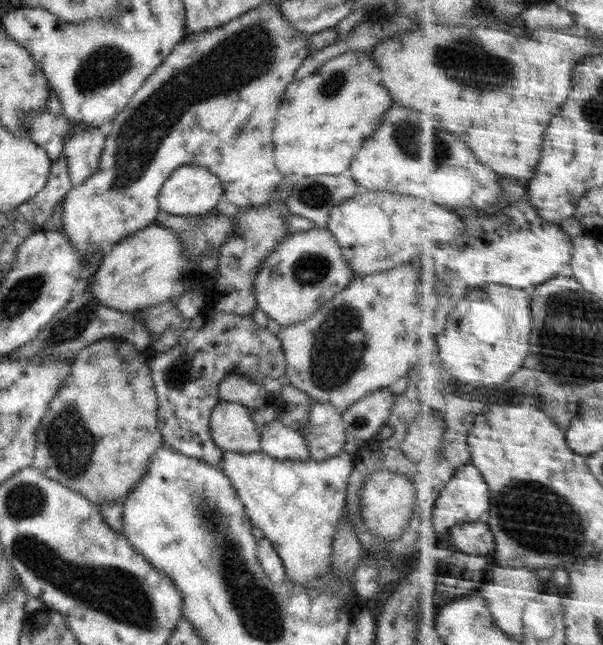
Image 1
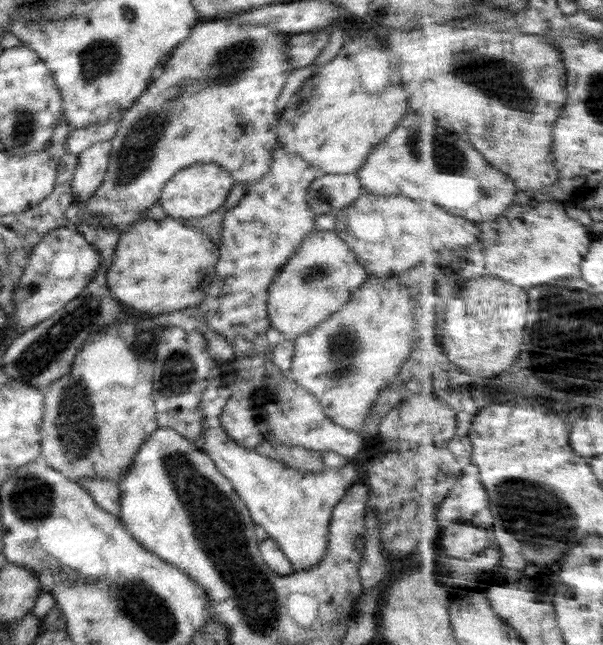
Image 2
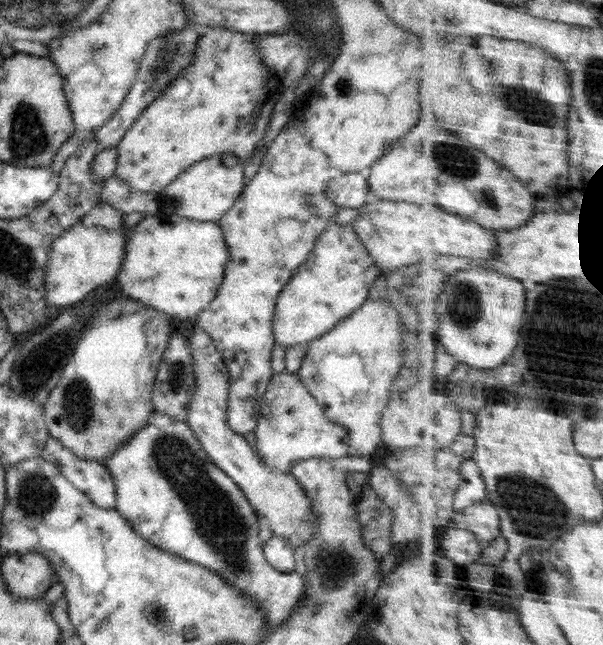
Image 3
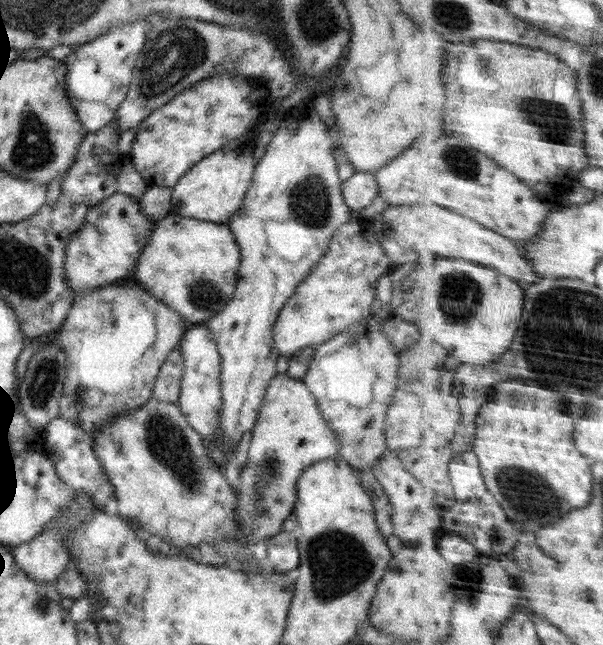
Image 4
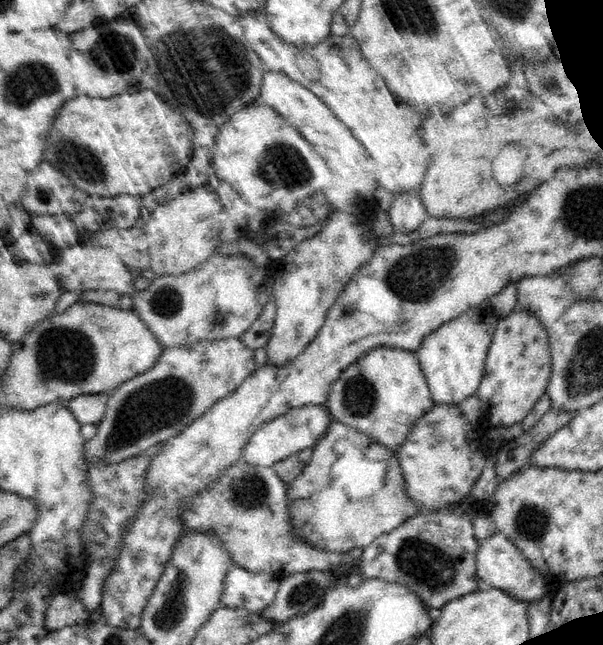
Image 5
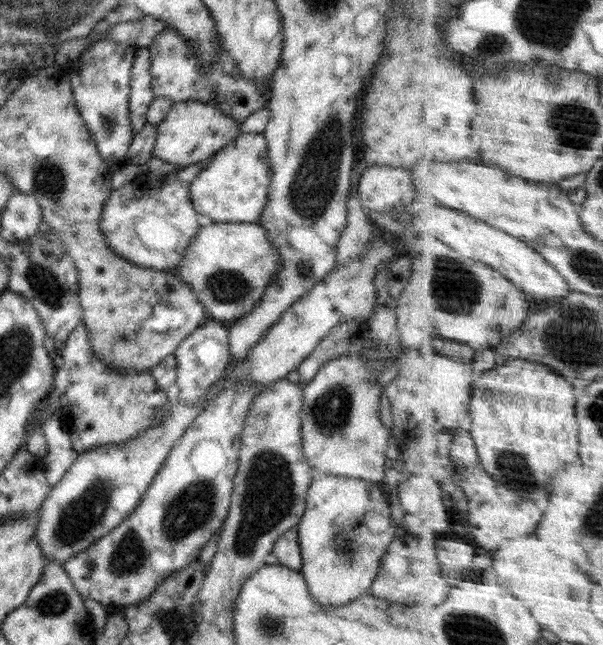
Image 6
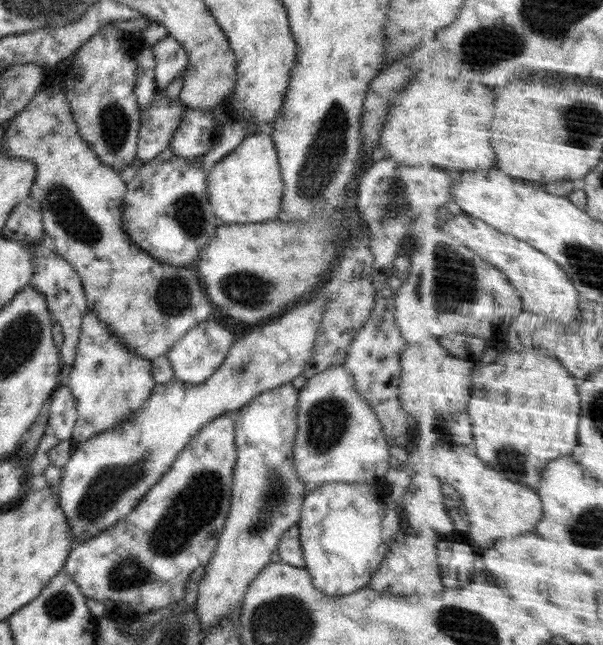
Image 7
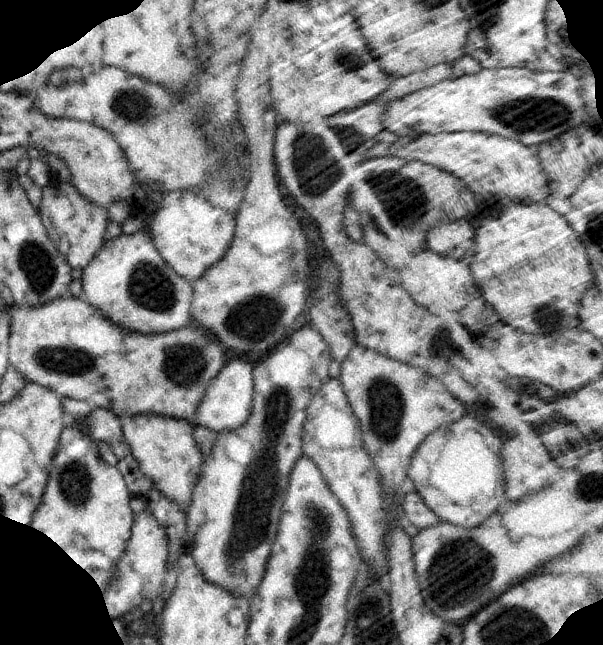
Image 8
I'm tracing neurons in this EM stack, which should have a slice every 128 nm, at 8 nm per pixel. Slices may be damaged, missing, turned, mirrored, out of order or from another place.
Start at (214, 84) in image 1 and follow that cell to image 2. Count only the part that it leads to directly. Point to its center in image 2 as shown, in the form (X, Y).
(216, 101)

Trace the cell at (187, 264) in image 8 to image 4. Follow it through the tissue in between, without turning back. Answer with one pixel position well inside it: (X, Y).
(213, 191)

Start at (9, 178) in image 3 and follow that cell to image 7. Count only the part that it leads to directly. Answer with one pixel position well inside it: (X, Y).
(26, 224)

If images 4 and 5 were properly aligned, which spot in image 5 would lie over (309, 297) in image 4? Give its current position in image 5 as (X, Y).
(322, 308)

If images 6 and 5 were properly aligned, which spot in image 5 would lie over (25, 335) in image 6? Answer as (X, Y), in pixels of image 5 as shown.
(373, 589)

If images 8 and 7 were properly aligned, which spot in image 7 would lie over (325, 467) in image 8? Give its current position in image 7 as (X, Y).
(241, 456)

